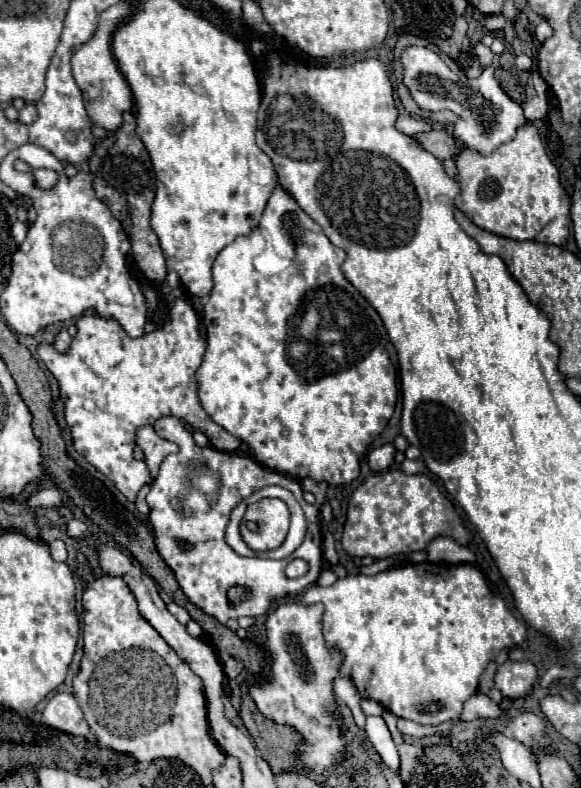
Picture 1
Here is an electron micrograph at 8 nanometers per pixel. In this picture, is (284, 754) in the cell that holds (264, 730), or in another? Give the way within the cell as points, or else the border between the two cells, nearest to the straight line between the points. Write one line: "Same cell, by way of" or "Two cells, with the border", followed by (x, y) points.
Same cell, by way of (274, 744)

